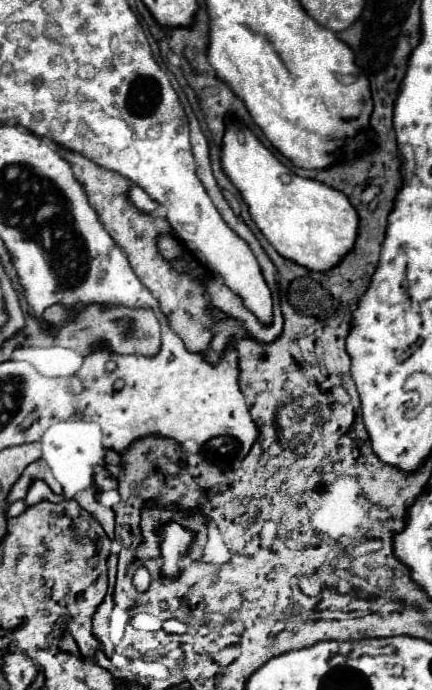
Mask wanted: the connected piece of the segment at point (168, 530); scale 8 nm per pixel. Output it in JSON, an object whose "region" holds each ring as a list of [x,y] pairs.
{"region":[[[169,523],[161,529],[161,557],[163,557],[163,575],[177,577],[179,575],[179,561],[185,557],[189,543],[193,541],[193,533],[185,531],[177,523]]]}

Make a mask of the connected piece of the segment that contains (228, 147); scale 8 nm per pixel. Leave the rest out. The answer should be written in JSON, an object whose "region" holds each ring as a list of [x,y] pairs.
{"region":[[[233,123],[227,125],[223,137],[221,163],[223,163],[223,171],[233,181],[233,185],[241,191],[245,203],[249,205],[249,213],[255,225],[275,247],[275,251],[285,259],[291,259],[297,265],[303,265],[311,271],[329,271],[329,267],[337,267],[337,263],[341,263],[341,255],[345,255],[345,251],[353,247],[353,239],[357,239],[357,211],[353,211],[349,199],[345,199],[345,195],[341,195],[341,191],[337,189],[331,189],[319,181],[303,179],[297,175],[291,175],[291,181],[283,183],[281,175],[291,171],[281,161],[277,161],[273,153],[247,127],[233,125]]]}

